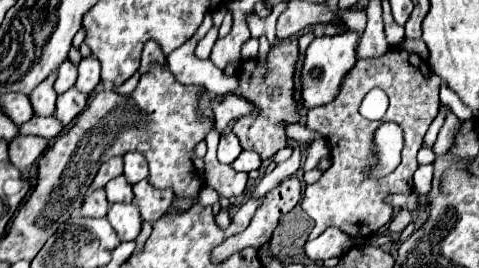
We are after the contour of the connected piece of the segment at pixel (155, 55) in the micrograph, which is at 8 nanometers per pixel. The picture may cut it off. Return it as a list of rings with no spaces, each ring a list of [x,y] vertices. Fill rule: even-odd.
[[[154,40],[147,41],[141,55],[141,62],[138,70],[139,73],[141,75],[147,73],[151,63],[159,63],[165,66],[165,64],[167,64],[167,60],[164,57],[165,55]]]

